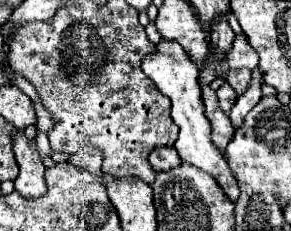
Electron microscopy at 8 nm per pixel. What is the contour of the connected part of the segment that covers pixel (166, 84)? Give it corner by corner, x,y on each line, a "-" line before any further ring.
160,40
156,44
156,50
152,54
144,56
142,68
144,68
146,76
160,88
160,92
164,92
172,100
172,120
180,126
180,134
178,134
178,140
176,140
174,148
180,152
180,158
184,162
190,162
196,168
212,174
218,180
220,188
226,192
226,196
232,202
236,202
238,194
240,194
238,180
232,174
230,166
226,164
224,154
220,154
220,150
212,144
210,124
208,124
208,118
204,116
204,104
202,104
202,98
200,98
200,84
198,84
198,74
200,72
190,62
184,48
180,48
180,44
176,44
176,42

